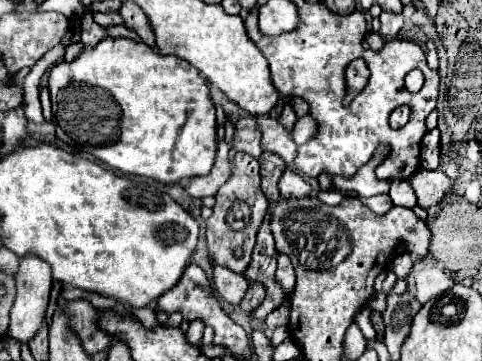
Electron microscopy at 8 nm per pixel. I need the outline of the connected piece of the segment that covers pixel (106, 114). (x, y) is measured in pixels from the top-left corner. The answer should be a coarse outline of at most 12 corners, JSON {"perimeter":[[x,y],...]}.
{"perimeter":[[144,42],[54,64],[56,136],[164,184],[216,158],[208,82]]}

